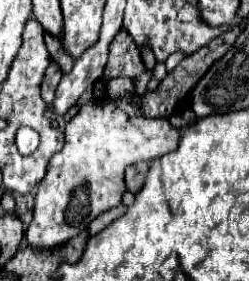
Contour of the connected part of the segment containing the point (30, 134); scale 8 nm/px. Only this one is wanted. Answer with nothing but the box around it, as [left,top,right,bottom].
[17,126,39,154]

